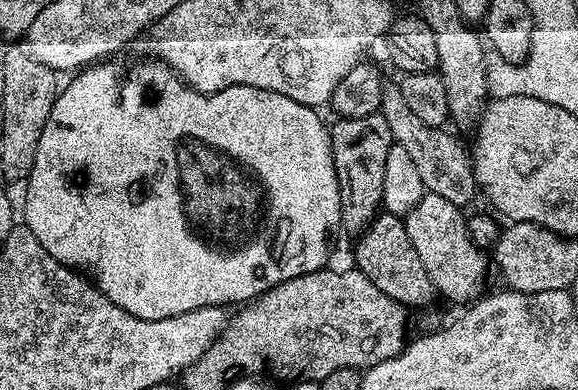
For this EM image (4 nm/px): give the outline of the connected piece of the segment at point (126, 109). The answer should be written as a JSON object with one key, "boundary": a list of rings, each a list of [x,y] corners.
{"boundary":[[[99,61],[73,76],[70,84],[61,88],[58,100],[52,105],[48,125],[40,133],[36,157],[26,187],[26,219],[24,226],[32,229],[36,241],[48,249],[56,261],[83,276],[89,277],[120,309],[141,319],[171,319],[201,307],[226,307],[230,303],[246,305],[265,295],[276,285],[292,277],[323,270],[330,259],[330,238],[342,226],[340,217],[340,185],[336,165],[332,161],[330,129],[315,108],[300,105],[284,93],[272,93],[255,87],[229,87],[214,95],[201,95],[189,87],[164,62],[149,61],[134,67],[123,81],[113,62]]]}

